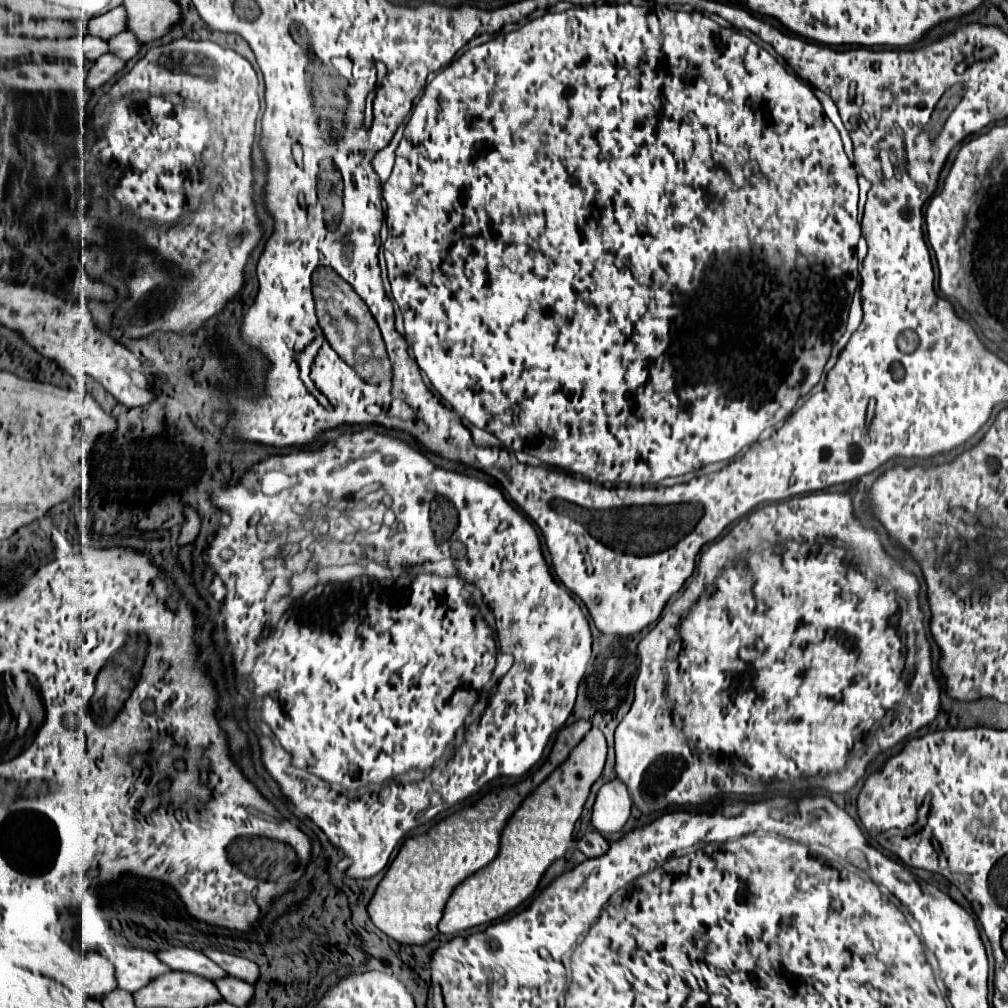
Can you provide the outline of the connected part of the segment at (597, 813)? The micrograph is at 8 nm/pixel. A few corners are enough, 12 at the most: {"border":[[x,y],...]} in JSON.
{"border":[[621,780],[601,786],[591,824],[617,834],[631,816],[631,798]]}

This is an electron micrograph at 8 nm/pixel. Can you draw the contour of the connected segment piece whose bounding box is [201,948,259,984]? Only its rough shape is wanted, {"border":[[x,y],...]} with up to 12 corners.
{"border":[[215,948],[201,950],[227,974],[253,984],[257,964]]}

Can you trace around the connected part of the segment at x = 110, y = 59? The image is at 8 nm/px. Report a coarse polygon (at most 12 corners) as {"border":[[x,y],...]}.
{"border":[[113,54],[97,58],[87,74],[87,86],[109,82],[125,62]]}

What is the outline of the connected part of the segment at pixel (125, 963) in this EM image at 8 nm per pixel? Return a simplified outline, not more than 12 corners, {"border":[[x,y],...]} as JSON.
{"border":[[113,948],[119,988],[135,992],[169,968],[149,950]]}

